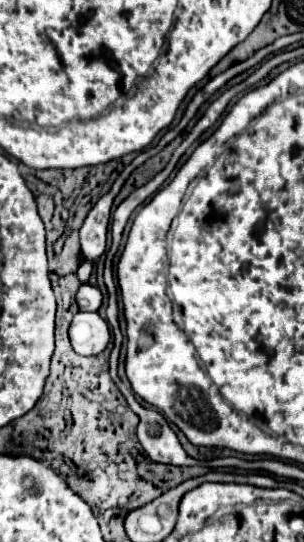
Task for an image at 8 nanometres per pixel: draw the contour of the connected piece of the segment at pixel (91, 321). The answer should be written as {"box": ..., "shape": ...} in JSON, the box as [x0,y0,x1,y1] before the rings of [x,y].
{"box":[69,312,111,356],"shape":[[[77,312],[69,326],[71,346],[81,356],[95,356],[111,342],[109,326],[97,312]]]}

